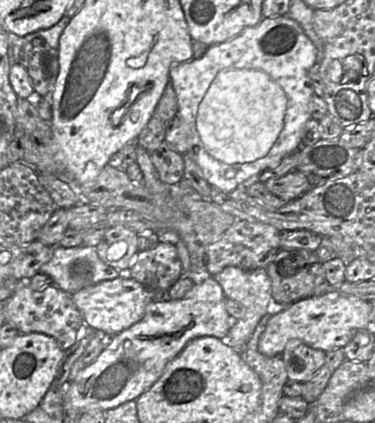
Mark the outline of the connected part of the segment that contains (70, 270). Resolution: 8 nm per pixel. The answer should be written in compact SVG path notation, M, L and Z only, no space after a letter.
M96 246L53 247L51 259L40 267L40 272L49 275L53 285L63 291L74 294L88 286L119 276L119 270L104 263L98 256Z

